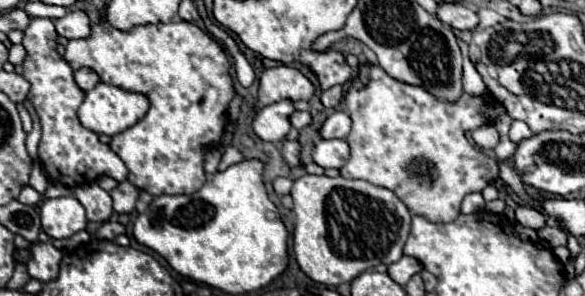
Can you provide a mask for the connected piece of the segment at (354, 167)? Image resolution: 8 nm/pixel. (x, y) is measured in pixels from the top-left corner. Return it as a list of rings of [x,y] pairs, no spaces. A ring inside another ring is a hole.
[[[367,66],[361,68],[361,78],[357,78],[345,94],[345,104],[353,120],[353,128],[347,136],[351,158],[347,160],[343,170],[349,174],[349,178],[367,180],[375,186],[383,186],[395,192],[395,196],[413,214],[423,216],[429,222],[453,222],[459,216],[463,198],[471,192],[481,192],[485,184],[493,184],[499,176],[497,162],[487,158],[465,136],[465,132],[469,132],[471,128],[479,128],[489,120],[483,112],[483,98],[463,94],[457,104],[447,104],[433,98],[427,90],[419,86],[409,86],[393,80],[379,66]],[[421,162],[427,164],[427,168],[419,170]]]

